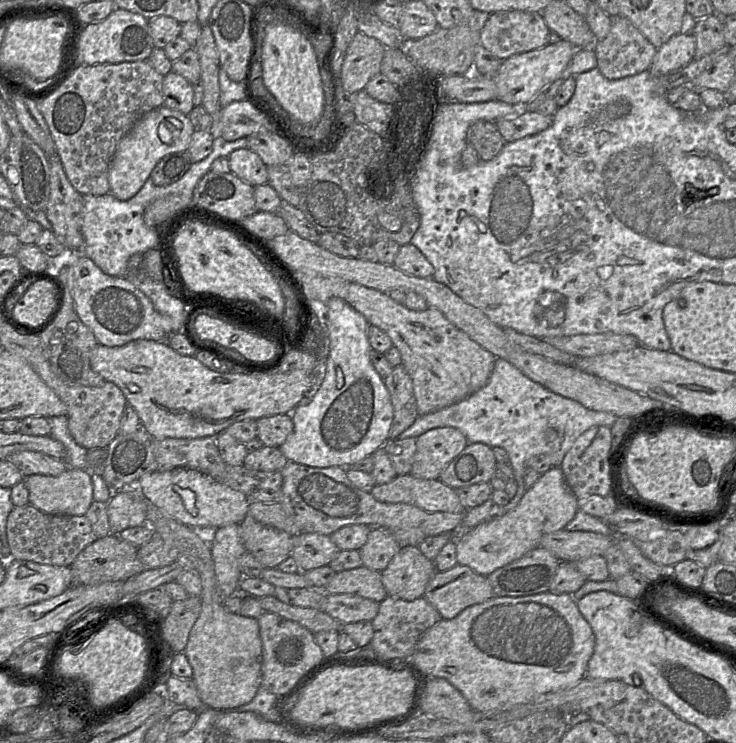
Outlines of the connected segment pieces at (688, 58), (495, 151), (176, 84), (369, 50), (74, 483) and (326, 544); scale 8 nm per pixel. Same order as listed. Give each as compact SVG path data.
M692 33L672 36L657 49L649 71L664 77L686 67L695 57L696 38Z
M479 120L469 127L467 144L477 151L480 160L490 161L500 153L506 142L495 123Z
M170 71L163 77L164 104L172 110L188 115L193 109L193 85L180 74Z
M358 31L347 48L341 68L340 80L344 91L348 94L361 91L375 75L380 67L386 48L375 38Z
M68 467L58 476L25 478L29 504L51 515L83 516L93 502L91 471Z
M305 532L294 538L291 556L304 572L329 565L339 551L330 536Z

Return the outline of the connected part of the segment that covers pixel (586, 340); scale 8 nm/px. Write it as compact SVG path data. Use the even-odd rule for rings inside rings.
M615 333L546 336L540 339L559 350L582 357L629 350L640 345L633 335Z

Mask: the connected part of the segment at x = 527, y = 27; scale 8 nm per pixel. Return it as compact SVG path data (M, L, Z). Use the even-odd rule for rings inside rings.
M509 10L489 15L481 32L480 44L500 59L539 49L548 44L551 30L541 12Z

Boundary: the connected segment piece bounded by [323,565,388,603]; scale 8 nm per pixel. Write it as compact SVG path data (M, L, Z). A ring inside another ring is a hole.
M364 565L337 572L323 589L328 594L355 594L378 603L388 596L382 583L381 572Z

